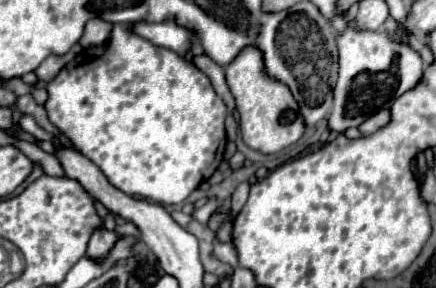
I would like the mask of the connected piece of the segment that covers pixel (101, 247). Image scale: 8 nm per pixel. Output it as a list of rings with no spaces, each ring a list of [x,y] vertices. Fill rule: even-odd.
[[[104,226],[96,228],[96,230],[92,232],[92,236],[90,236],[86,254],[88,254],[90,258],[100,258],[100,254],[108,254],[108,250],[112,248],[112,242],[116,242],[116,238],[118,238],[116,232],[106,230]]]

